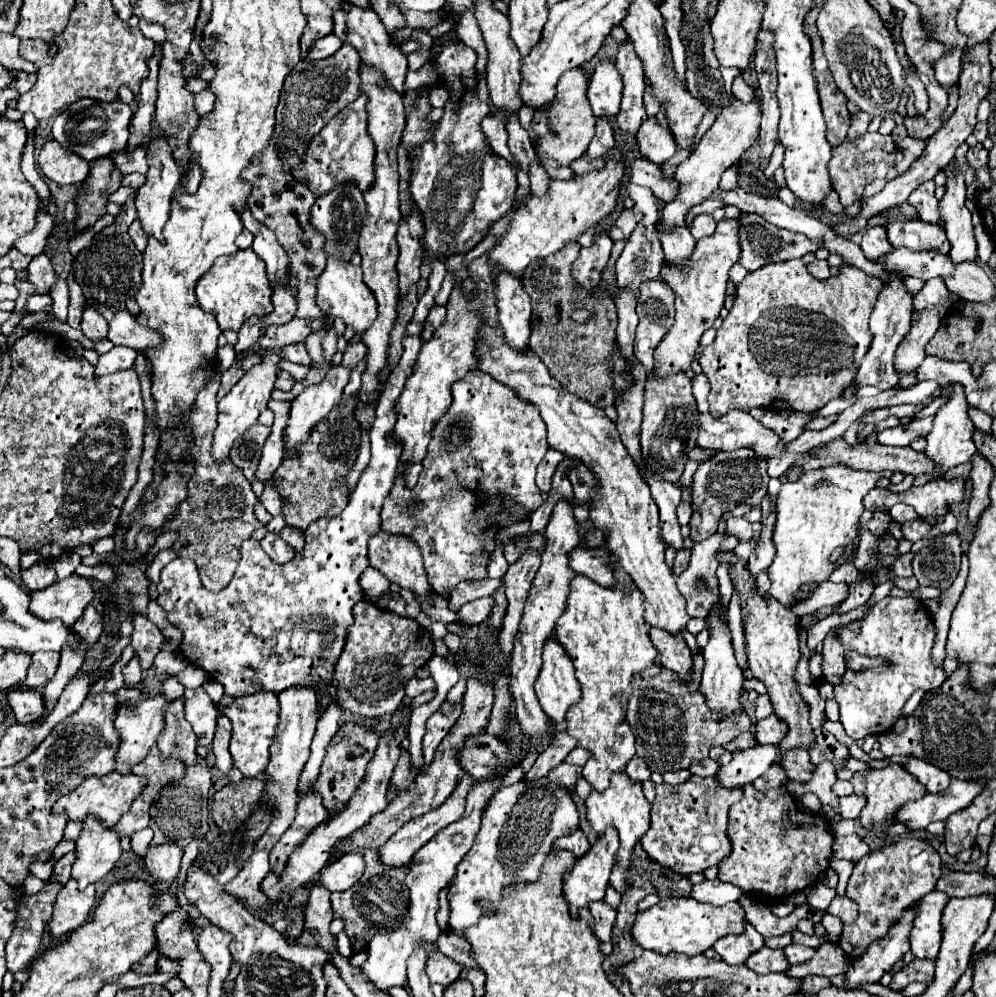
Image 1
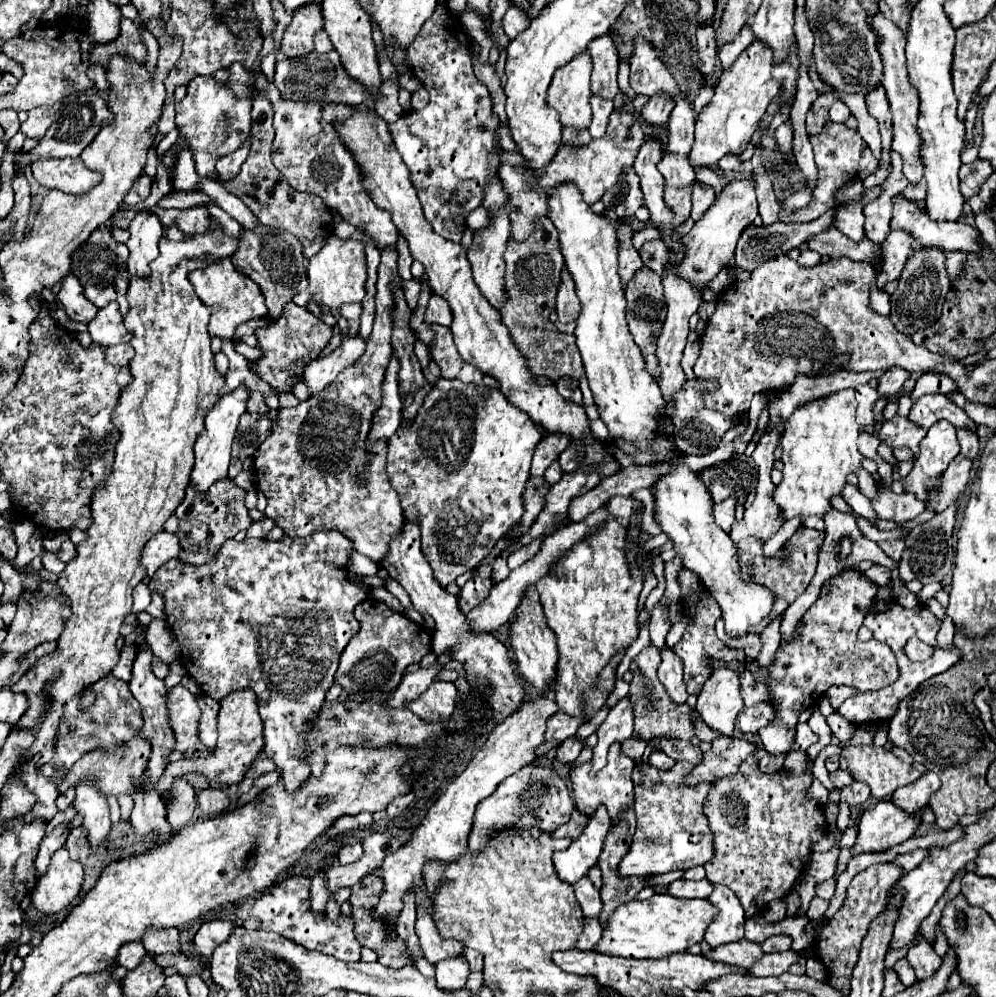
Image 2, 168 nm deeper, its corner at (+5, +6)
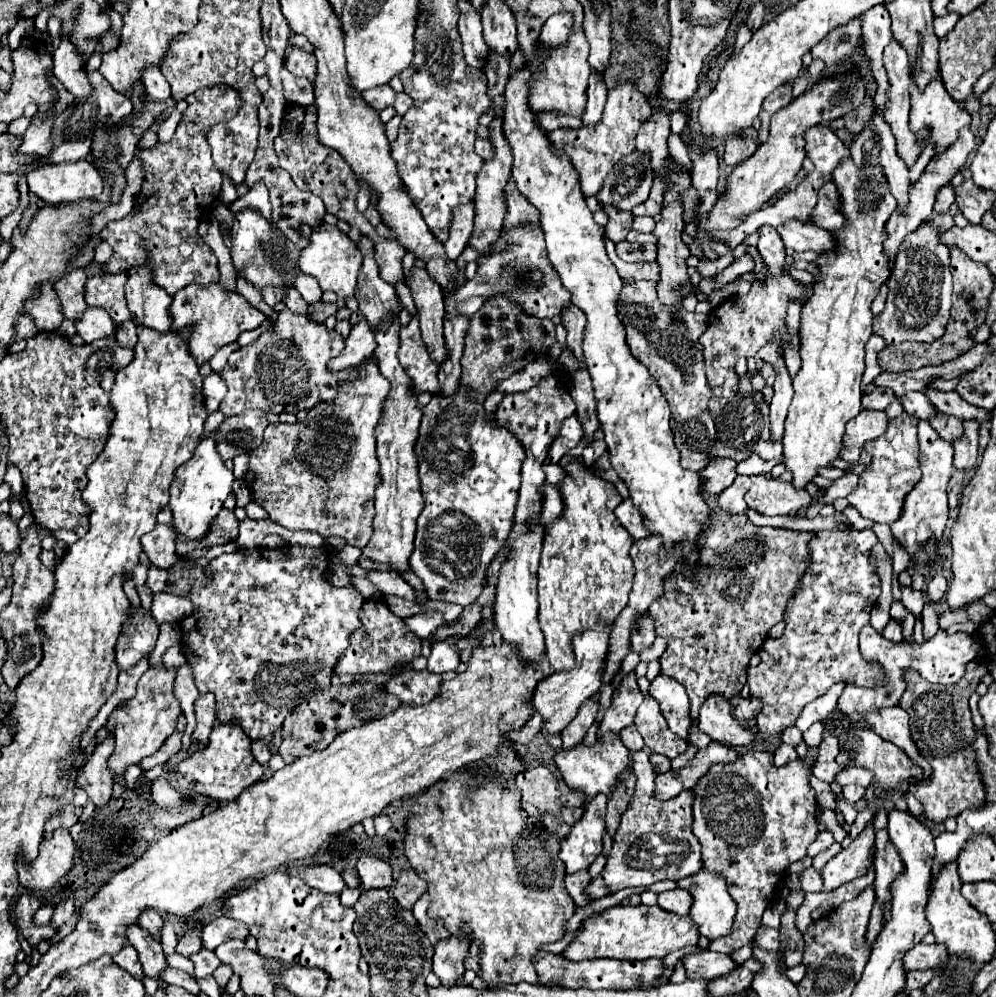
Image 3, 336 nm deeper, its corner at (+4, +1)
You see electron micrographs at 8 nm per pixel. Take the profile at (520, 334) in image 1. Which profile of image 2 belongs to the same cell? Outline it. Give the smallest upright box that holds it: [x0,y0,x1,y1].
[467,179,509,309]

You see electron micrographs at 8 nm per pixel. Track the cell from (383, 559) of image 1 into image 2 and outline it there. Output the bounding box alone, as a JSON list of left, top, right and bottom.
[255,249,405,565]

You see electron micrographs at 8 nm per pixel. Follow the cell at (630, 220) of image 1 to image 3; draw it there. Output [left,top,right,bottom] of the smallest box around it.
[596,150,652,210]

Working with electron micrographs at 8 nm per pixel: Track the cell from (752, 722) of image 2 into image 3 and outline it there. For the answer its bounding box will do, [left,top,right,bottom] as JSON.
[734,696,762,722]

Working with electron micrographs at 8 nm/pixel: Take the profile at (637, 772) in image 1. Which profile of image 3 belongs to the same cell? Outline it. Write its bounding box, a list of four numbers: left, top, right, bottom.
[620,724,644,754]

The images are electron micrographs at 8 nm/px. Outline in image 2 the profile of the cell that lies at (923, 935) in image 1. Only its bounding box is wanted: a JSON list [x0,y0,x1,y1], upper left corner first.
[907,931,941,979]

